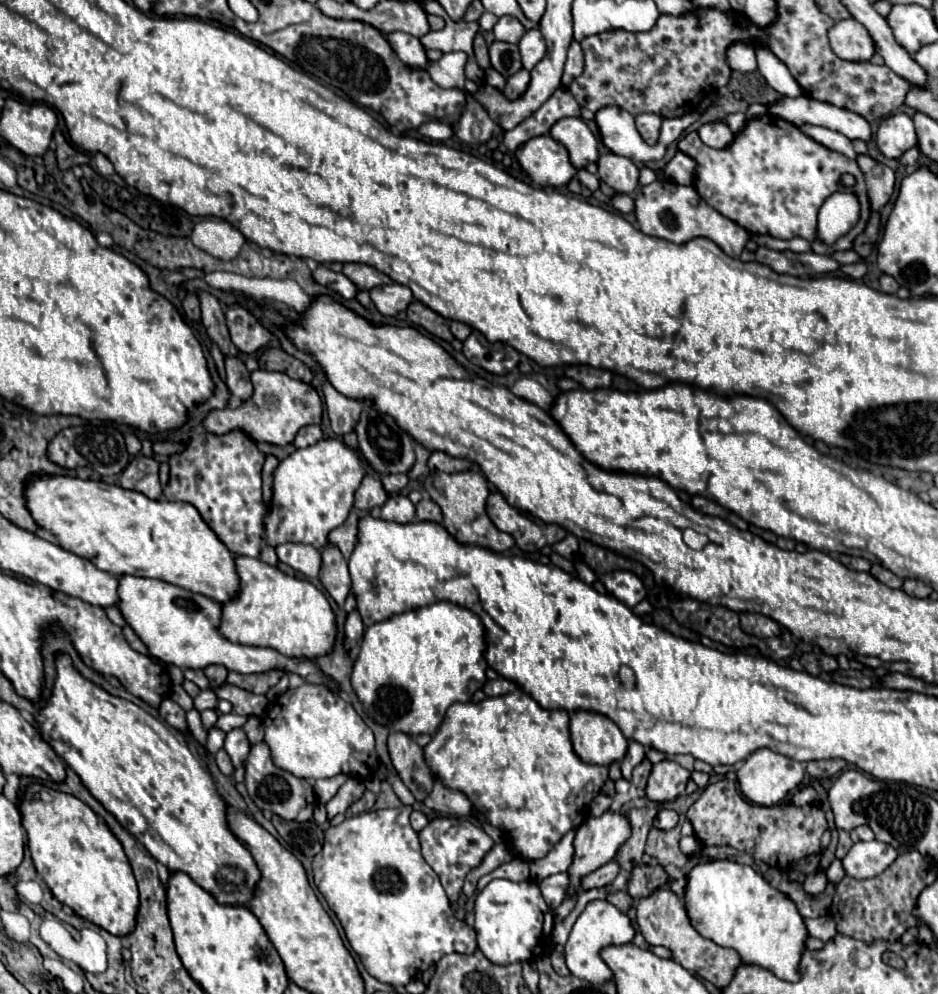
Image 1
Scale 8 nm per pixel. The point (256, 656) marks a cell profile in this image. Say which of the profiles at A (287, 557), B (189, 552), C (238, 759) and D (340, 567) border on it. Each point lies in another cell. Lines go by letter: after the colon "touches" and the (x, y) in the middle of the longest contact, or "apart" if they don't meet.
A: apart
B: touches (172, 584)
C: apart
D: apart

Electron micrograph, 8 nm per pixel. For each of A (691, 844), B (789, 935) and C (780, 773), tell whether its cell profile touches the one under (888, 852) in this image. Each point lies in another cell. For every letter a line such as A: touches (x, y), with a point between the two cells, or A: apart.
A: apart
B: apart
C: apart

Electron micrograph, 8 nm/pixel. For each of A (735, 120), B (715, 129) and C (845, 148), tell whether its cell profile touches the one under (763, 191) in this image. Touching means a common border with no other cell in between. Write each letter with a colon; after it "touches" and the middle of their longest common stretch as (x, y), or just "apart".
A: touches (742, 128)
B: touches (712, 146)
C: touches (825, 146)

